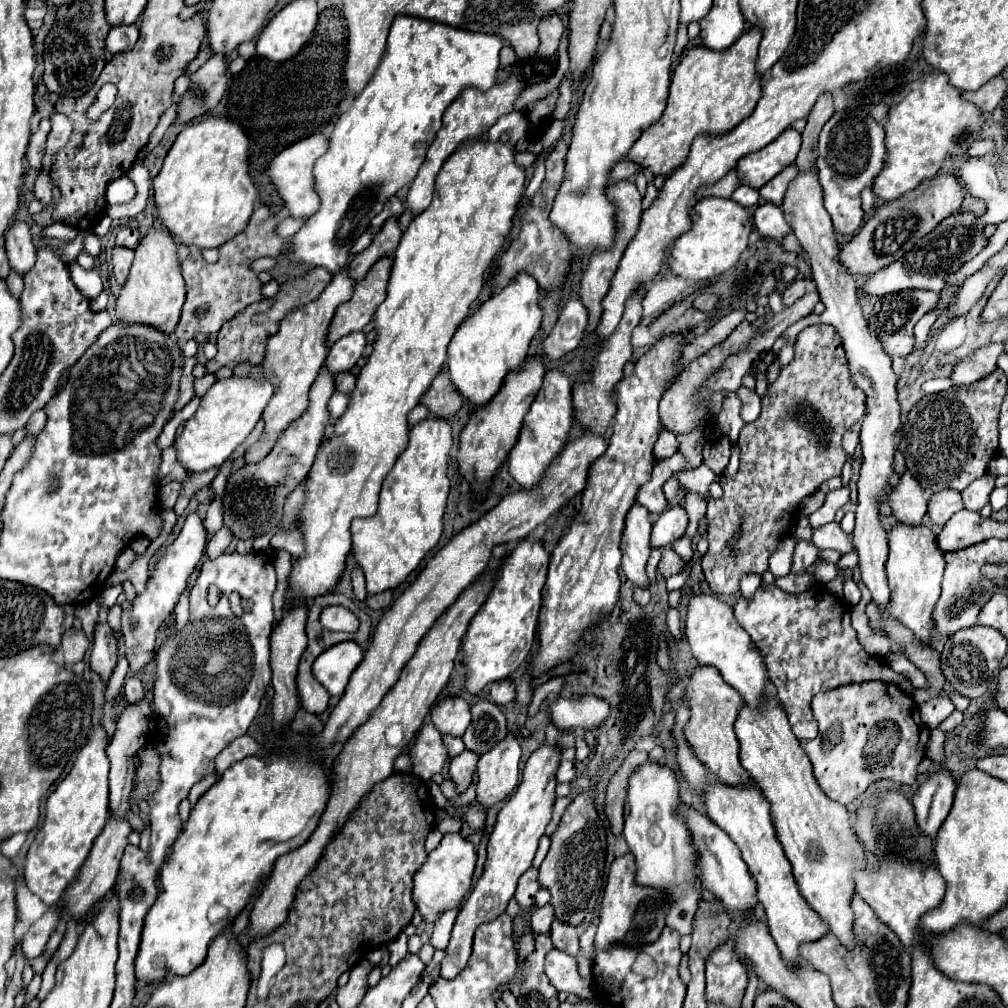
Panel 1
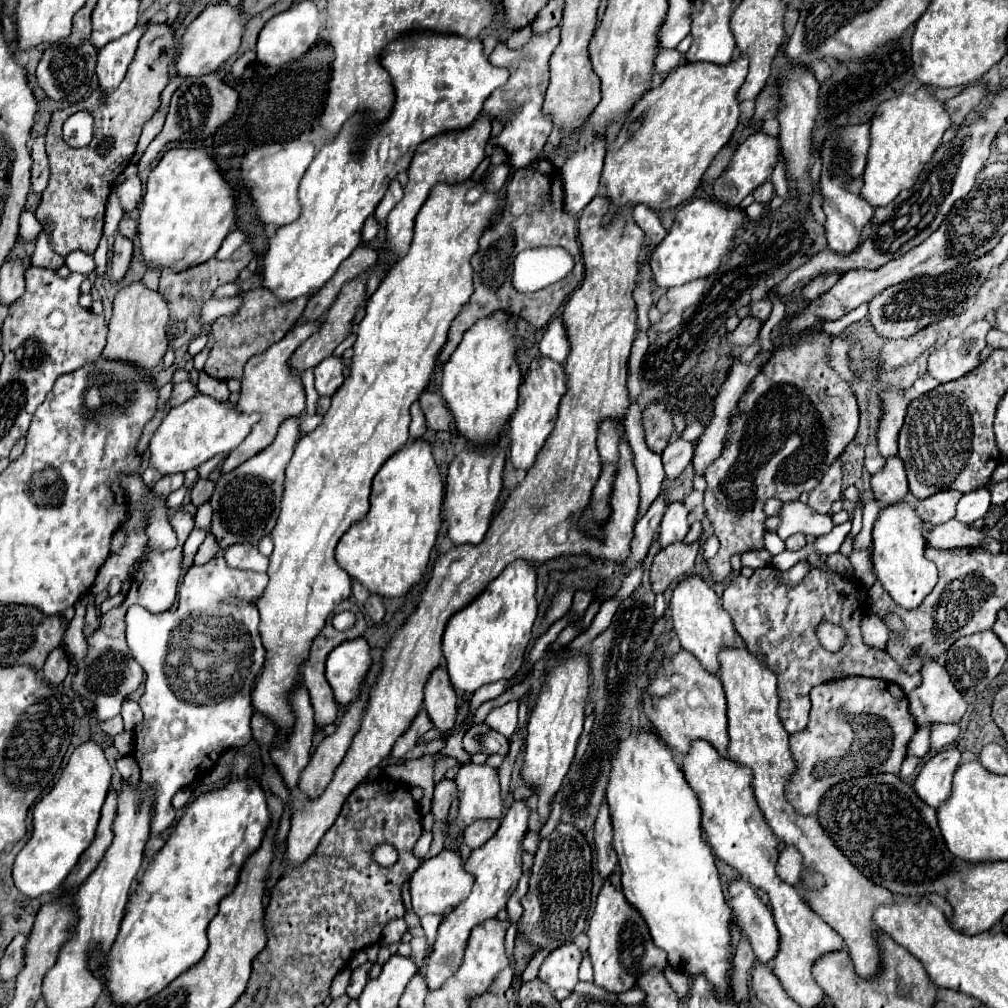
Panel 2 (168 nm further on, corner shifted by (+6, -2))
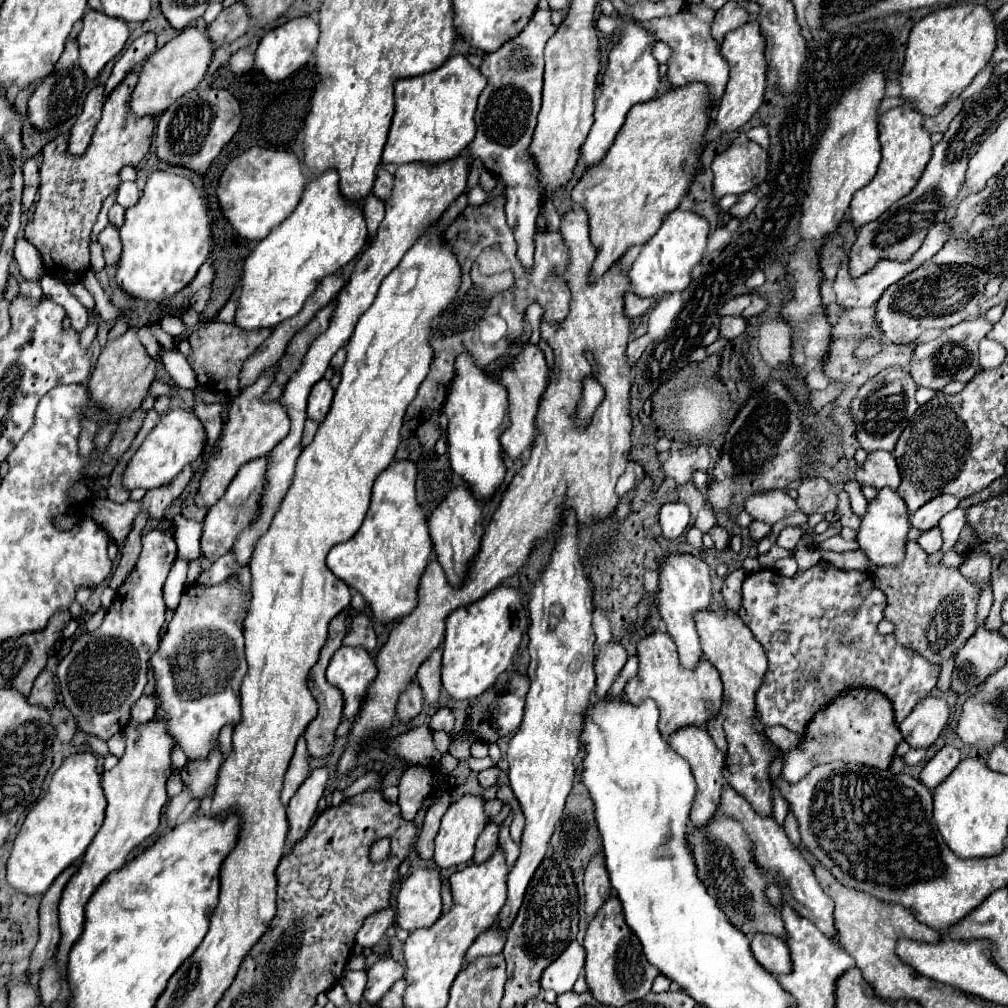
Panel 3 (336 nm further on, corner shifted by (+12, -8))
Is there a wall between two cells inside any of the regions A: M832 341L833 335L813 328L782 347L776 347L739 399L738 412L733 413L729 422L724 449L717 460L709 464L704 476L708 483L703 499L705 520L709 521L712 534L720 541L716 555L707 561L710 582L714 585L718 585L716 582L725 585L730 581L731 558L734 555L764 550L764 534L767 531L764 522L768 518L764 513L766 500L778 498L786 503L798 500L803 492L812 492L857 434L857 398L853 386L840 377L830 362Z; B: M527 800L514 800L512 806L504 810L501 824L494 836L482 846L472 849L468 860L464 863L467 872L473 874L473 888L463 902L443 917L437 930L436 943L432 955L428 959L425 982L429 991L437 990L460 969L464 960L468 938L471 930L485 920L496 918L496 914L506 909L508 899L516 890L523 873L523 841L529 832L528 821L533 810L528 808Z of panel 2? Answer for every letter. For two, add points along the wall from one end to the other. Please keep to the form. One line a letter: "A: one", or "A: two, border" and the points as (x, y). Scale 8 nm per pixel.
A: one
B: one

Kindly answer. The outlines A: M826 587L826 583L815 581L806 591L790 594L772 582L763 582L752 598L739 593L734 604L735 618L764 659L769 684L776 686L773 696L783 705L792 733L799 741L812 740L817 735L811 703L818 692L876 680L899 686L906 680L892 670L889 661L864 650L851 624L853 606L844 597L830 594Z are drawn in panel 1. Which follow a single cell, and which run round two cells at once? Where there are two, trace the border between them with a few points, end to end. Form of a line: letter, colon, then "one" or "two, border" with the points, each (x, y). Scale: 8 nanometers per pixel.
A: one

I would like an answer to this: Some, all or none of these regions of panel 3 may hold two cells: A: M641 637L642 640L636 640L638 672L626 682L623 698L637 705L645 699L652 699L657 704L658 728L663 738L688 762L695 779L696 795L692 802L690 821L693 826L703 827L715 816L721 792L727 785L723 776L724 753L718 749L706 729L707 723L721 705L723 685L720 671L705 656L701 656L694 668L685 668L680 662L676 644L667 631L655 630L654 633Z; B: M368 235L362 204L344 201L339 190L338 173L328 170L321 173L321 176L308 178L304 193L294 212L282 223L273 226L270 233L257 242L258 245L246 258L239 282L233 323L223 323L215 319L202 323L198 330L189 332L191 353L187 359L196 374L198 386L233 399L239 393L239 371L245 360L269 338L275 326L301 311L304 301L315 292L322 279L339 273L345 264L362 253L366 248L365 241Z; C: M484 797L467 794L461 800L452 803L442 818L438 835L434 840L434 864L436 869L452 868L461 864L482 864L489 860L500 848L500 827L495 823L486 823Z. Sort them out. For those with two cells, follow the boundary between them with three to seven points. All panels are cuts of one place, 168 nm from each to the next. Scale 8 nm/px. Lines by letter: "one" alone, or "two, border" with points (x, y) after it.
A: two, border (705, 728), (692, 723), (682, 725), (667, 739)
B: two, border (233, 323), (247, 330), (261, 327), (270, 327), (272, 329)
C: two, border (487, 824), (477, 837), (472, 861)

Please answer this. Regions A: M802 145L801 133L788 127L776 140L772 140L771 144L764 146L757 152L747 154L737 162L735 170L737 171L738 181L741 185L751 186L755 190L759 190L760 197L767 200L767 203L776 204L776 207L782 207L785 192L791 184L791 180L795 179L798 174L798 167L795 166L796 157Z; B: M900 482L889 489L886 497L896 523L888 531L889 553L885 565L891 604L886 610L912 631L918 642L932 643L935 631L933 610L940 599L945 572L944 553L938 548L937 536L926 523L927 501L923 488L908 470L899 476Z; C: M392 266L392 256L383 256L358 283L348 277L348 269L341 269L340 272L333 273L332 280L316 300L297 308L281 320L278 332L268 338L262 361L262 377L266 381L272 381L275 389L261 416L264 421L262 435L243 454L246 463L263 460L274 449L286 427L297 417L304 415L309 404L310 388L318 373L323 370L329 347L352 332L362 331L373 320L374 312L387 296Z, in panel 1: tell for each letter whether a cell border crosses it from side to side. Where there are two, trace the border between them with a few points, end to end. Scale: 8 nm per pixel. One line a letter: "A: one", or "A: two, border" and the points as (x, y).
A: two, border (794, 165), (788, 165), (758, 189)
B: two, border (896, 521), (911, 526), (924, 522)
C: two, border (355, 283), (351, 295), (335, 310), (327, 327), (325, 340), (329, 346)

